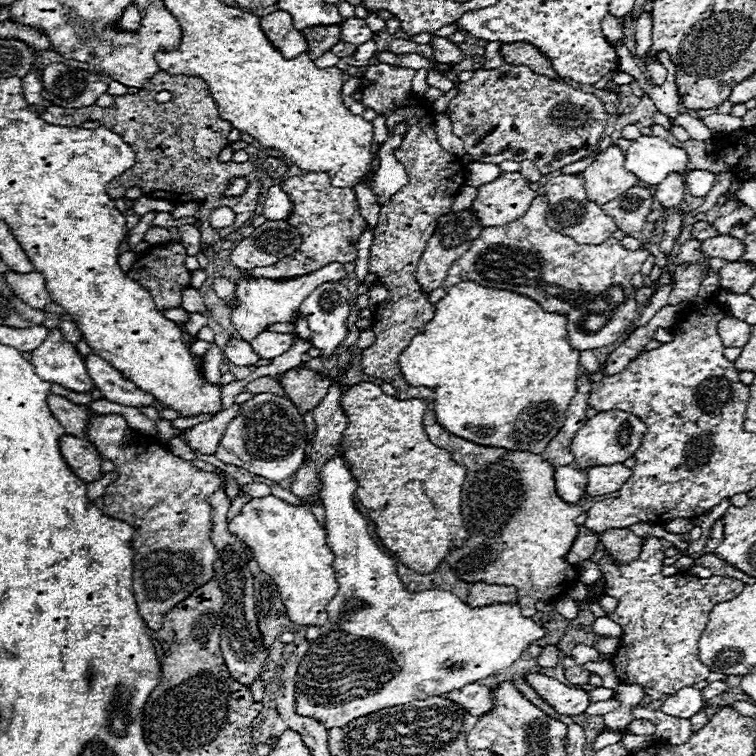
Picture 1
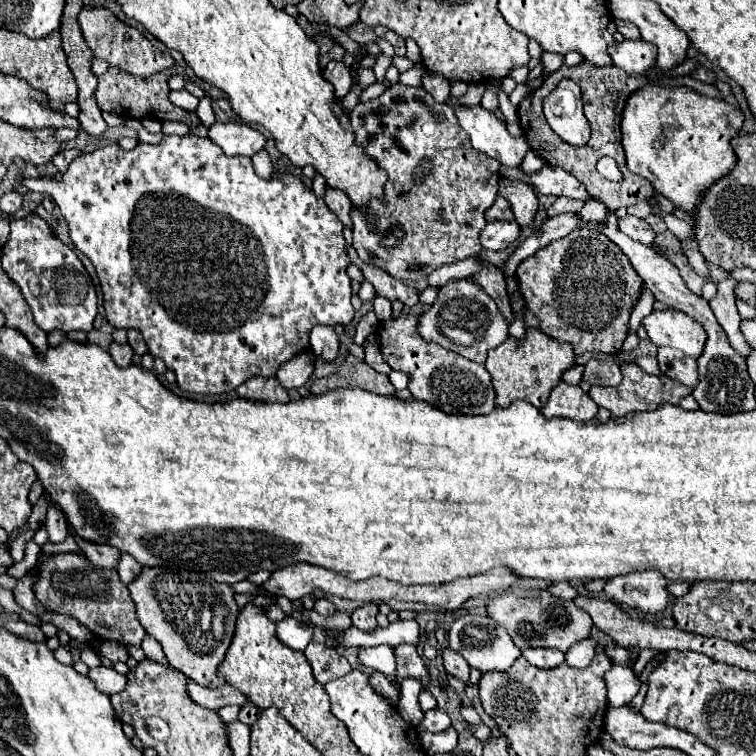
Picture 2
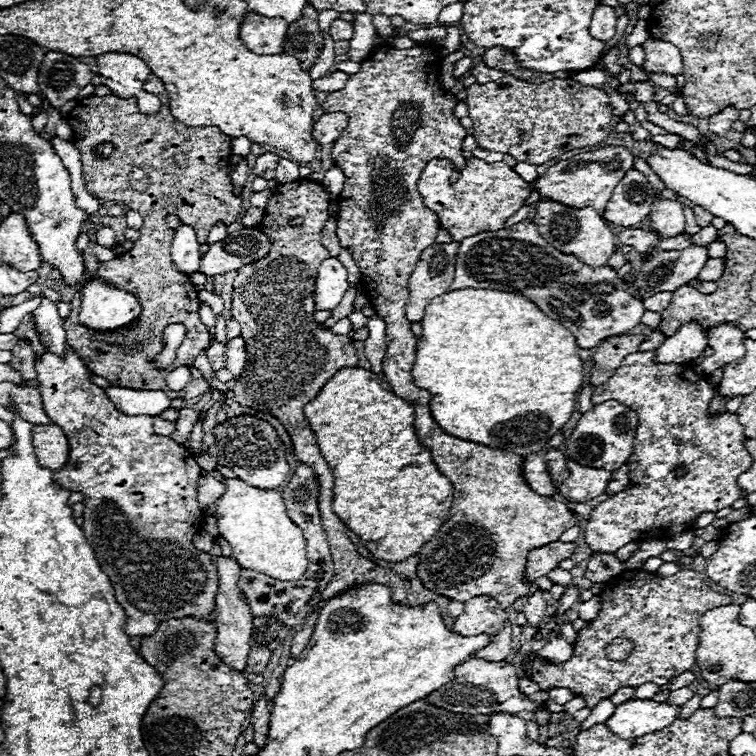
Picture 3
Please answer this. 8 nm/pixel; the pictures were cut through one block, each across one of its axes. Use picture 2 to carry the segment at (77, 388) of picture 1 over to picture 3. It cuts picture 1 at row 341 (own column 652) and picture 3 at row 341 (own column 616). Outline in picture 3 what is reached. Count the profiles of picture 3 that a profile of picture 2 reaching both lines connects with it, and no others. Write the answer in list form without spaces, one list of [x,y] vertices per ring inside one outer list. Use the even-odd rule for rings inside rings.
[[[42,298],[42,304],[34,310],[34,320],[44,346],[56,356],[66,356],[66,330],[64,320],[58,316],[56,304]]]

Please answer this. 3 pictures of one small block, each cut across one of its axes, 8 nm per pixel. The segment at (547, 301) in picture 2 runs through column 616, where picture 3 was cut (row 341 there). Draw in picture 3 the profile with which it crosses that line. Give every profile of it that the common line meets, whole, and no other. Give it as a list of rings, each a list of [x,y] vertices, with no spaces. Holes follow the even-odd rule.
[[[296,180],[290,184],[280,184],[266,206],[262,224],[258,226],[272,240],[272,248],[266,258],[256,260],[238,270],[232,294],[232,318],[242,326],[242,338],[248,346],[248,364],[242,376],[236,380],[234,398],[242,406],[252,406],[260,412],[274,414],[290,432],[296,458],[304,464],[312,464],[320,478],[320,498],[318,508],[322,516],[322,528],[328,536],[328,546],[334,560],[334,576],[324,590],[322,600],[346,592],[350,586],[362,582],[378,582],[392,588],[392,600],[404,602],[406,592],[402,578],[388,568],[380,568],[374,562],[360,556],[346,536],[348,526],[338,520],[332,510],[334,500],[334,476],[324,462],[316,434],[308,426],[302,408],[318,396],[324,384],[344,366],[358,366],[358,356],[348,336],[336,336],[330,330],[314,324],[314,280],[320,264],[330,256],[322,246],[322,228],[328,220],[332,196],[330,192],[310,180]],[[292,218],[302,218],[300,226],[290,226]]]

